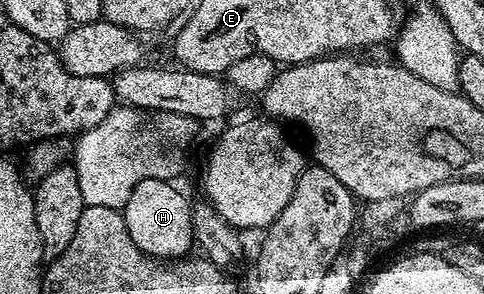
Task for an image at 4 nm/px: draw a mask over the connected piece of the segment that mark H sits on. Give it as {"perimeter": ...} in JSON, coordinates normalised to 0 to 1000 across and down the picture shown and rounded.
{"perimeter":[[[324,602],[302,609],[277,636],[269,677],[252,714],[256,759],[269,813],[300,871],[316,881],[380,881],[399,844],[397,707],[355,616],[337,616]]]}

